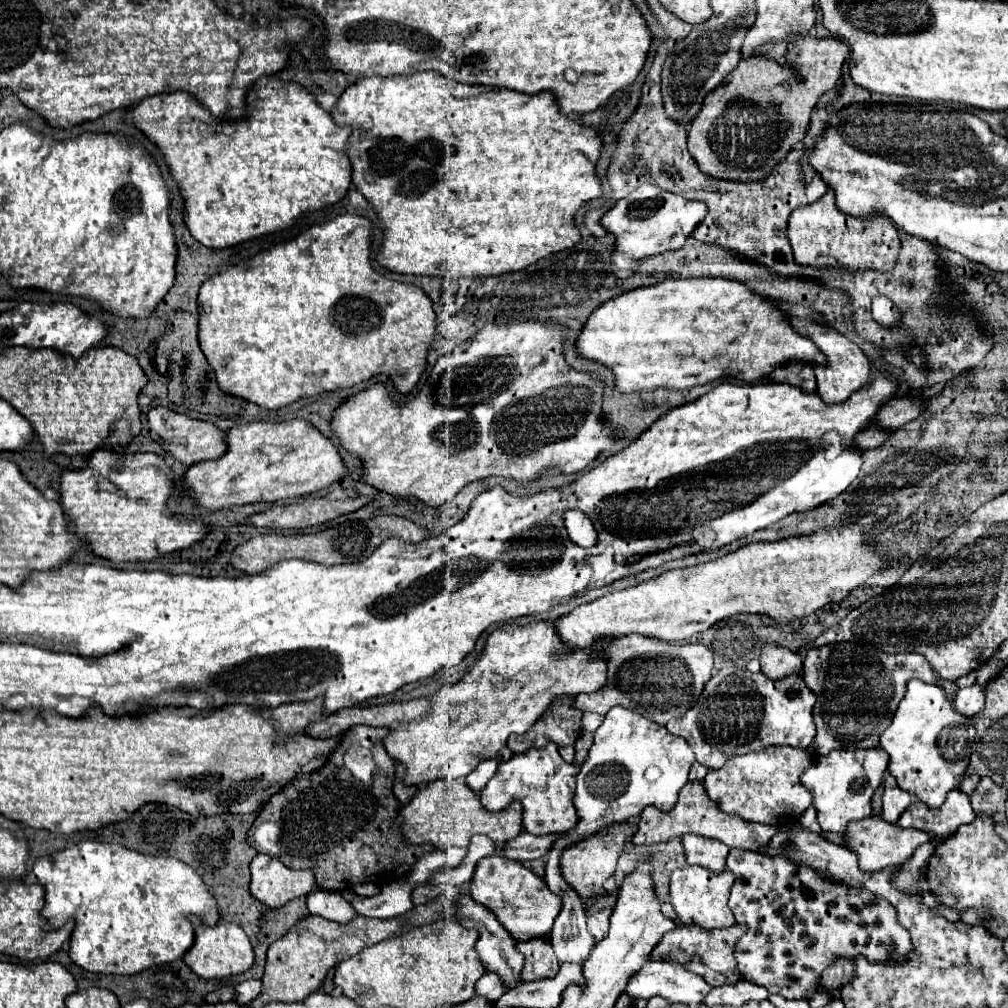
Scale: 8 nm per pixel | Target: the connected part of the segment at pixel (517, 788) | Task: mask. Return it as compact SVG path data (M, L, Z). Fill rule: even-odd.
M553 742L543 748L529 748L525 754L513 754L509 760L499 762L497 774L493 774L481 790L481 804L487 810L503 810L513 800L519 800L523 806L523 826L529 834L569 832L579 822L573 804L577 770L577 764L569 764L561 758L559 746L553 746Z

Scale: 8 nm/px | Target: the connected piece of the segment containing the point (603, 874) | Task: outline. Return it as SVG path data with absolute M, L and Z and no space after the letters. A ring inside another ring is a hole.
M621 824L621 830L617 830L617 826L611 826L609 830L603 830L597 836L591 836L587 840L577 842L577 844L563 850L563 854L561 854L561 876L565 878L565 882L569 882L569 886L573 886L573 890L585 900L585 904L597 896L607 894L603 884L613 876L617 858L623 852L625 842L631 838L631 834L627 830L629 830L629 824ZM623 832L625 832L625 836L621 836Z

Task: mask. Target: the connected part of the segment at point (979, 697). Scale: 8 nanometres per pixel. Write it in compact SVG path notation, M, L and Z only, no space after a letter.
M979 684L961 688L955 698L955 708L965 716L977 714L979 710L985 708L985 690Z

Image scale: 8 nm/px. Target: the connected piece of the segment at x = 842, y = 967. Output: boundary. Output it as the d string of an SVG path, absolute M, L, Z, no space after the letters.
M841 960L839 964L831 966L829 970L825 970L821 974L821 986L825 986L827 990L841 990L841 986L845 982L849 982L849 978L853 978L853 974L855 974L855 966Z

